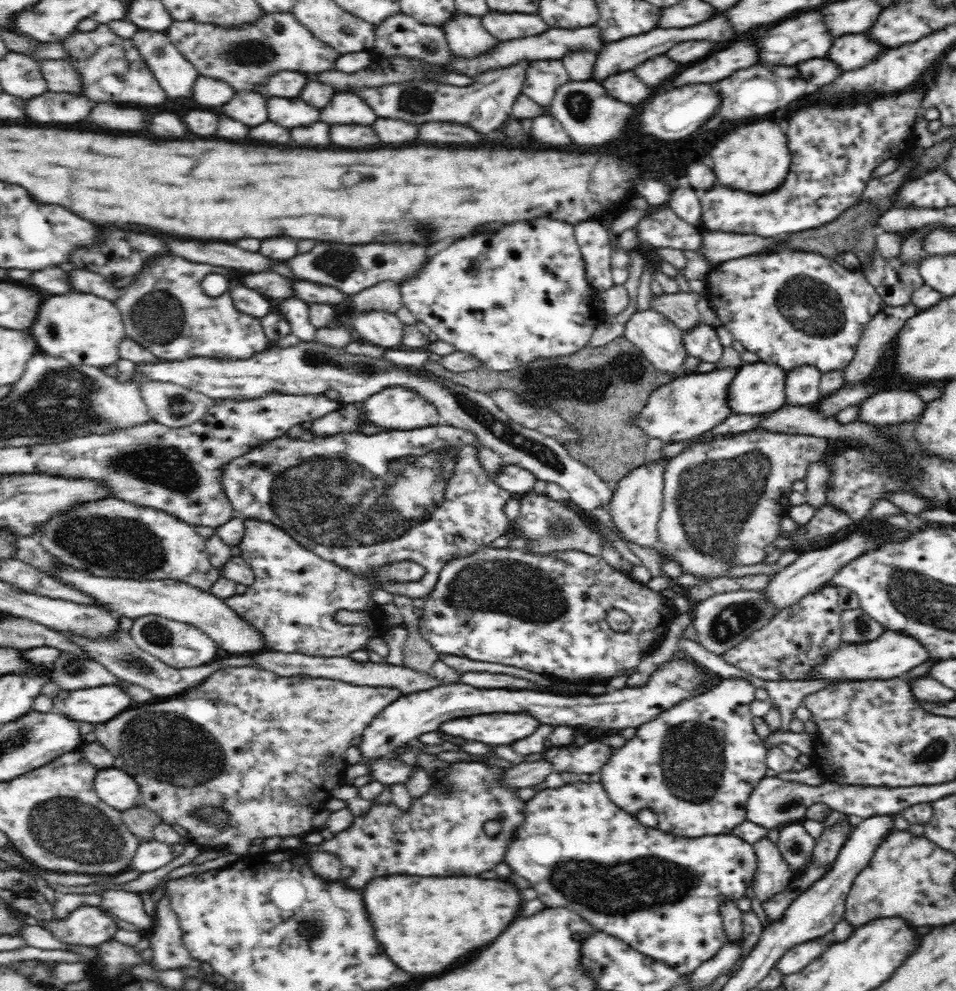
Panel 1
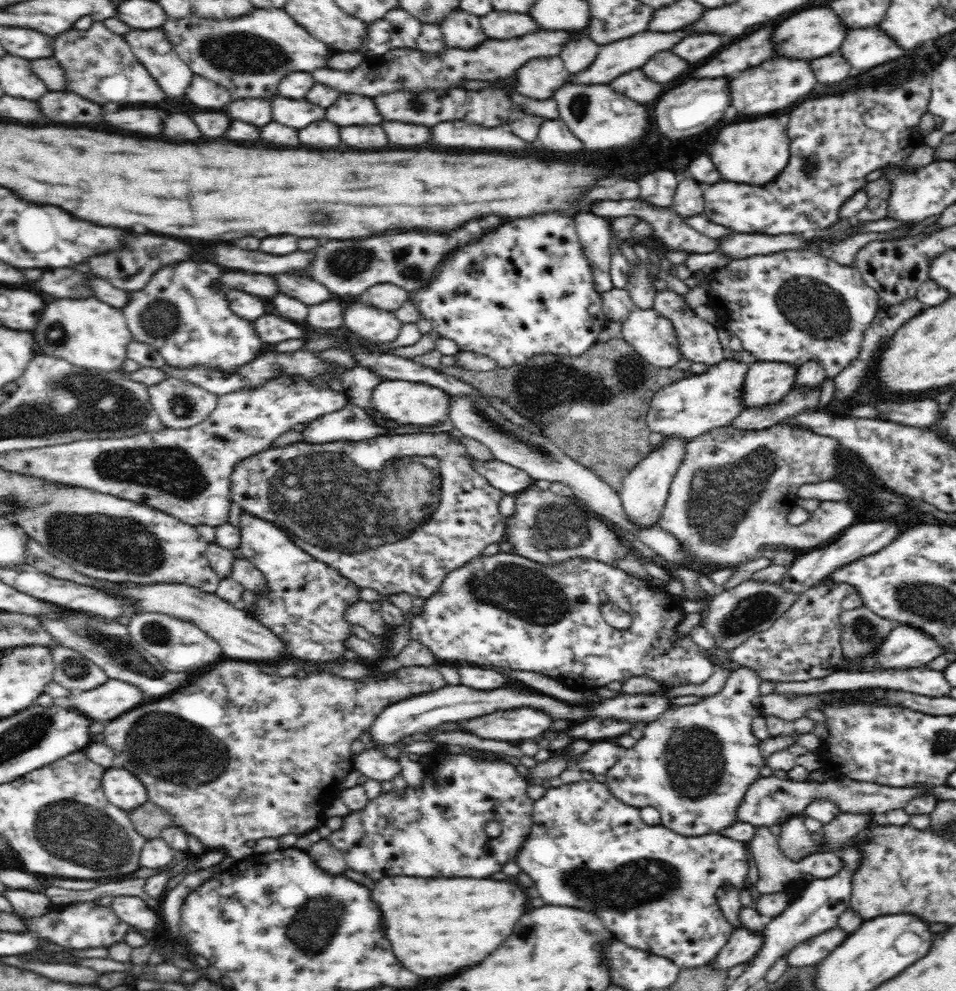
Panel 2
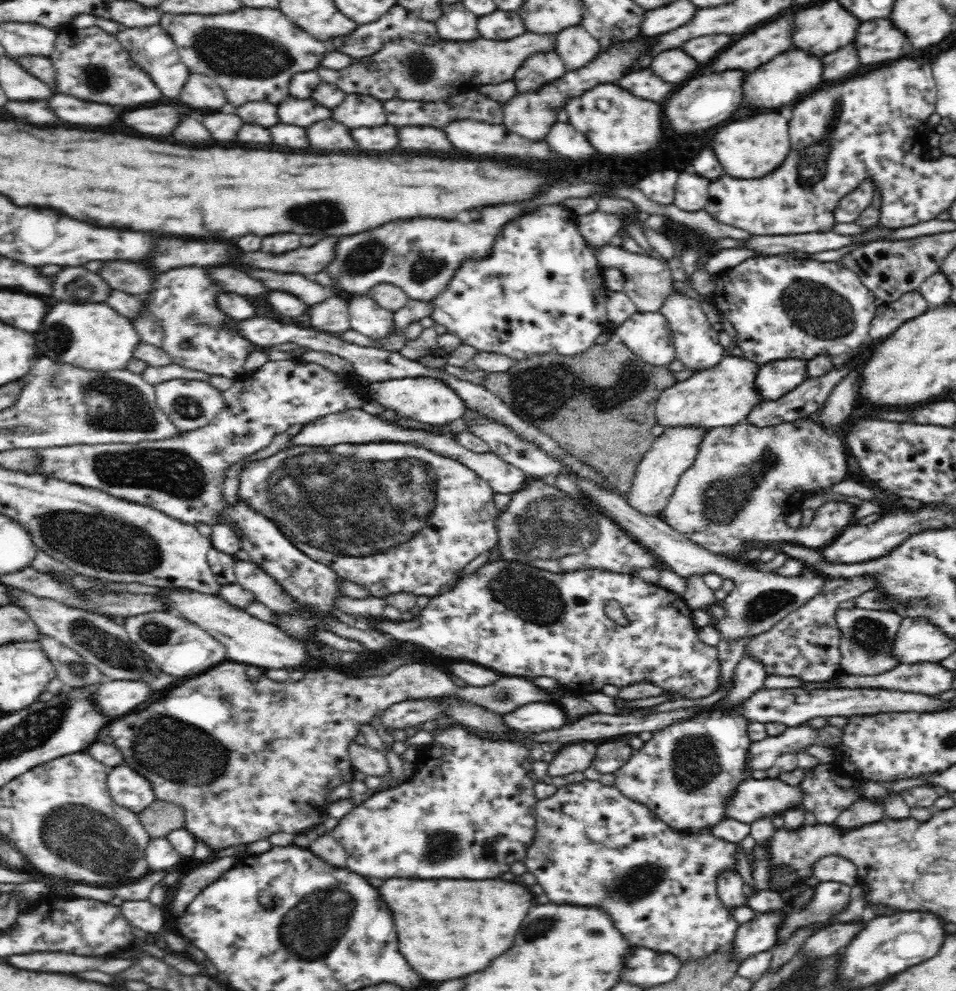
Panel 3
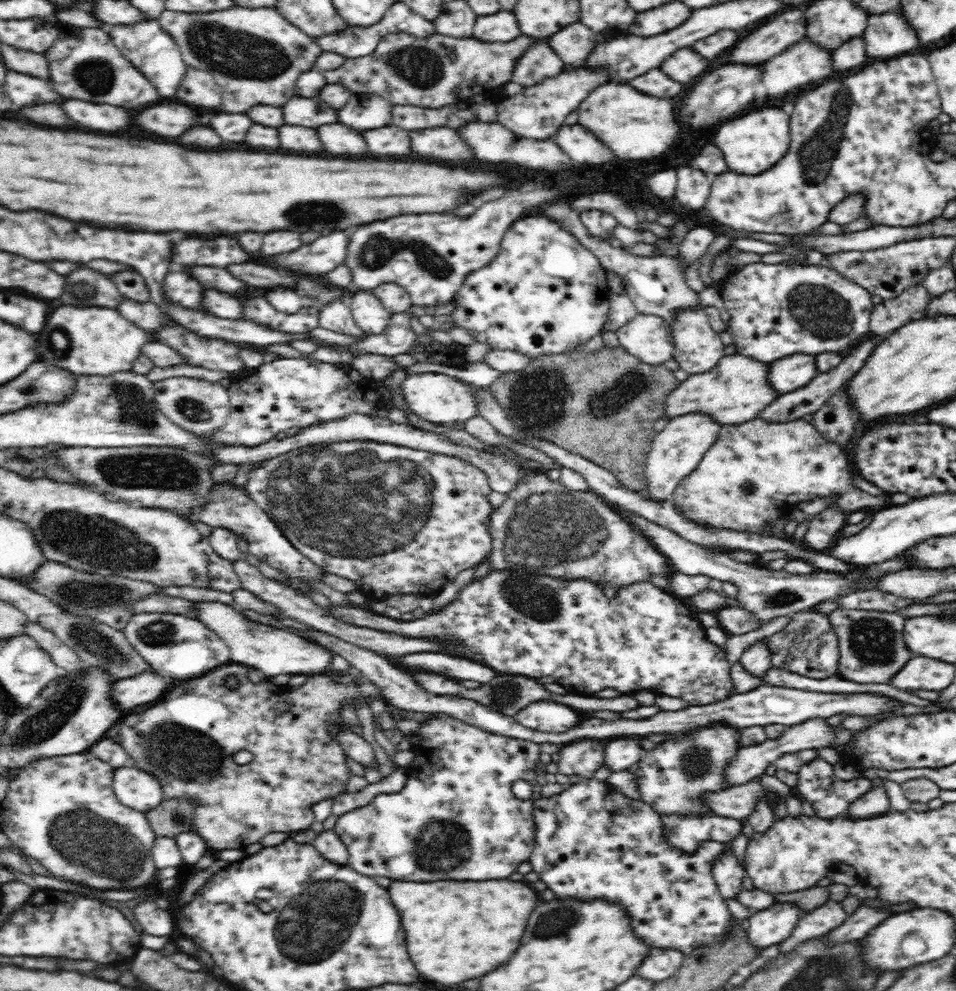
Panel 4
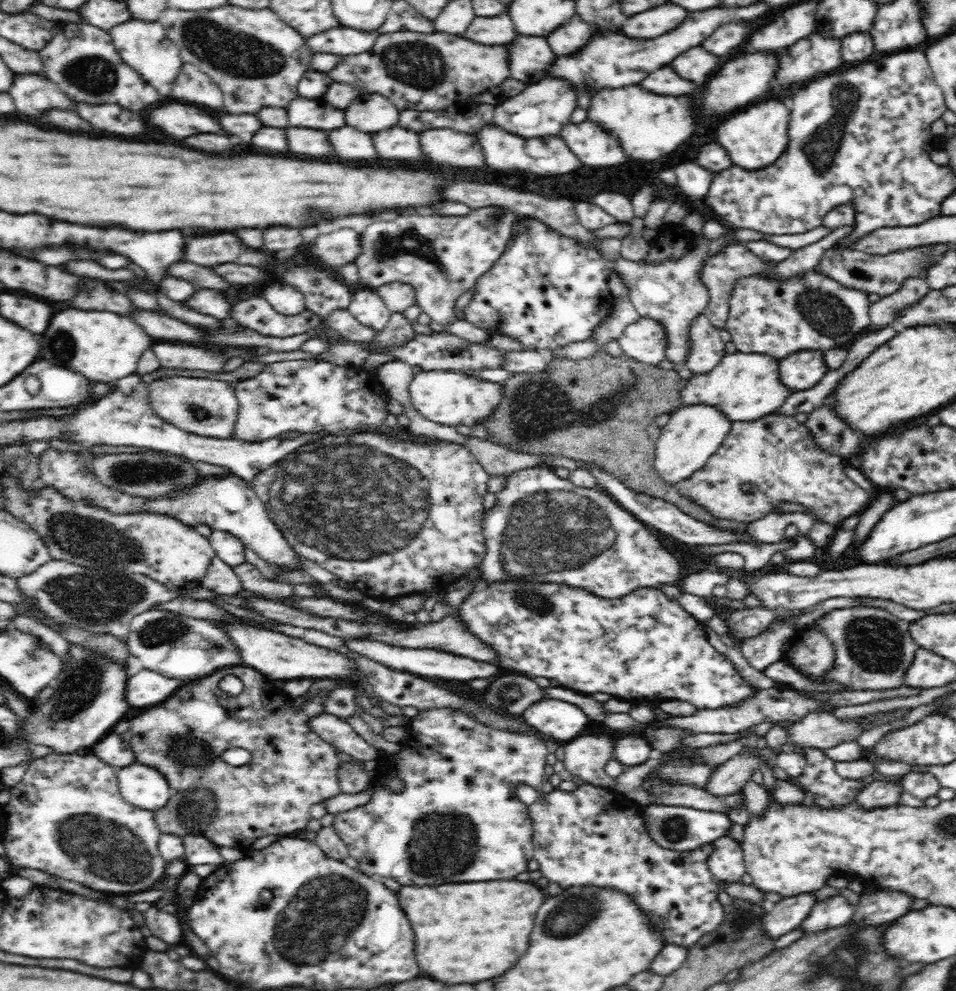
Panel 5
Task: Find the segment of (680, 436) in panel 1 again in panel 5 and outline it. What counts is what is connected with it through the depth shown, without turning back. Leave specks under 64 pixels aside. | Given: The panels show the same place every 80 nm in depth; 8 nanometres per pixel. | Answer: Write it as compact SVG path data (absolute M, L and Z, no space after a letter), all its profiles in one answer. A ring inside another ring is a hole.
M742 353L725 355L722 361L706 374L695 374L687 380L681 392L681 401L688 404L717 406L735 422L749 422L776 413L786 402L792 390L779 377L780 360L766 354Z

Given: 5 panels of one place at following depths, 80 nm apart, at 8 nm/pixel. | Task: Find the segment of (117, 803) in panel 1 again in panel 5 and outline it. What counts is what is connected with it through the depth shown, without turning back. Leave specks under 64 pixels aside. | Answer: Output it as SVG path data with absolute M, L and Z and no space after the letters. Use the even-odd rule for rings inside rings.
M138 762L117 770L120 794L140 809L156 811L164 808L172 798L173 790L166 776L158 769Z

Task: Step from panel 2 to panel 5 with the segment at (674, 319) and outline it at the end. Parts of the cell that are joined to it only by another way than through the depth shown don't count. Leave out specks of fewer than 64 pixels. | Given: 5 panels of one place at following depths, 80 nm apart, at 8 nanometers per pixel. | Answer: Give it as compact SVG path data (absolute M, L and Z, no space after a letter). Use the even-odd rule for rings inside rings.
M702 313L694 320L689 333L691 340L690 356L686 358L686 368L697 374L706 374L714 369L726 355L719 330L716 329L706 314Z

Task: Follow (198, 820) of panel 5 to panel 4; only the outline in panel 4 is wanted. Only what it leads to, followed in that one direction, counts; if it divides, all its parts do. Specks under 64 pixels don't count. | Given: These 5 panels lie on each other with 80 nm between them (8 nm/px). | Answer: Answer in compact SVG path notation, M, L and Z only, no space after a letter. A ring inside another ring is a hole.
M186 798L166 799L160 806L146 813L157 837L176 838L178 834L196 833L194 817L198 801Z

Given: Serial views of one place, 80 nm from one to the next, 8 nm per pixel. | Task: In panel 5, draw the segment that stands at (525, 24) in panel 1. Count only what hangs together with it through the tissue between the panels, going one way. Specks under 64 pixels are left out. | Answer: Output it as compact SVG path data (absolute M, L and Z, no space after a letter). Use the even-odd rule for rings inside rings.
M500 14L496 18L476 18L472 26L460 36L470 38L472 42L484 44L484 46L498 46L498 44L508 44L510 40L516 38L514 24L508 14Z

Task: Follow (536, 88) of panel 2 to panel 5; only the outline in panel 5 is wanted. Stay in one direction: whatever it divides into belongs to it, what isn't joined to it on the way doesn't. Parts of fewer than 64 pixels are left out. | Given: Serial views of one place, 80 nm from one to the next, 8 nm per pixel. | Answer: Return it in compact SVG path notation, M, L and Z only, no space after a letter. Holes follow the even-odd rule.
M520 36L508 44L510 50L510 78L527 85L540 82L544 72L554 64L556 54L550 50L546 38Z

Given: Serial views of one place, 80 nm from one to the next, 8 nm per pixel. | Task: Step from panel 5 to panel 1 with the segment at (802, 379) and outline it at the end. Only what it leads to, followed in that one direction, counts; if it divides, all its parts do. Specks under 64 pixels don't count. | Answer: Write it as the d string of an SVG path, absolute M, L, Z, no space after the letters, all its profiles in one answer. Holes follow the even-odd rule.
M758 361L744 364L729 386L727 401L734 414L766 414L785 404L788 370Z

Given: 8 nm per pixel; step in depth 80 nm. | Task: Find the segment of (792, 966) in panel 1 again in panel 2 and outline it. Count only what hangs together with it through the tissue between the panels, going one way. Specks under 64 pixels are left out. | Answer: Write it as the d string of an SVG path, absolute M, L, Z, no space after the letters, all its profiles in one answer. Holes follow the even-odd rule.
M838 924L808 940L796 944L787 953L788 964L792 966L812 966L823 961L835 948L838 948L851 933L841 929Z

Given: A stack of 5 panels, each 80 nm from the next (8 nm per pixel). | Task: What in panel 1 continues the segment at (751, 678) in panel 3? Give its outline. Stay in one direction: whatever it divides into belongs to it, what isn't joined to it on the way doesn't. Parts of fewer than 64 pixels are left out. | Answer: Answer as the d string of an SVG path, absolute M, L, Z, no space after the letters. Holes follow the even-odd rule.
M730 677L722 680L721 683L712 690L702 693L701 695L692 696L690 699L679 702L668 710L661 712L652 722L646 722L638 728L638 732L634 740L630 739L628 743L622 748L615 749L610 760L602 767L600 776L602 777L601 784L604 786L610 801L614 805L624 809L630 813L638 813L641 809L649 807L654 809L658 814L658 825L660 830L664 833L677 835L685 838L699 838L707 835L731 834L731 830L736 828L738 824L746 821L745 809L748 803L750 794L753 794L754 788L758 782L766 777L768 765L766 764L767 749L764 747L764 739L760 738L755 733L753 718L755 717L750 712L750 704L756 700L755 697L756 686L752 684L747 678Z

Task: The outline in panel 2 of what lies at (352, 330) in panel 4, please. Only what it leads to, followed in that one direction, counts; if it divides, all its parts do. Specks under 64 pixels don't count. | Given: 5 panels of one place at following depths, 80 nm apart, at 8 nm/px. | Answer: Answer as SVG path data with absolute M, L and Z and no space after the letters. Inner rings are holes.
M332 298L321 304L309 307L306 326L316 331L329 331L346 328L344 309L340 300Z

